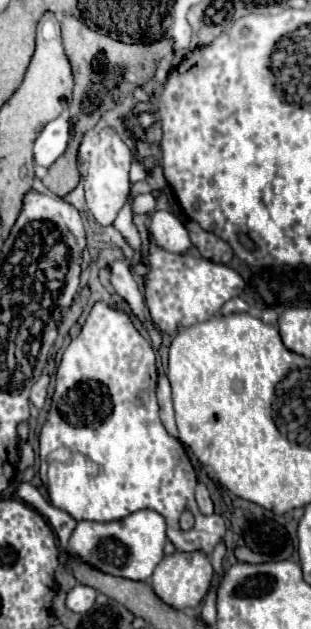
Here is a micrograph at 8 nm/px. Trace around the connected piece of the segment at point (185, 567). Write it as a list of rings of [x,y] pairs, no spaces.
[[[175,552],[167,558],[163,558],[153,576],[151,576],[151,586],[153,586],[153,592],[169,606],[177,608],[177,610],[183,610],[183,608],[195,608],[203,598],[205,594],[209,592],[211,588],[211,582],[213,582],[213,566],[209,562],[209,558],[201,552]]]

